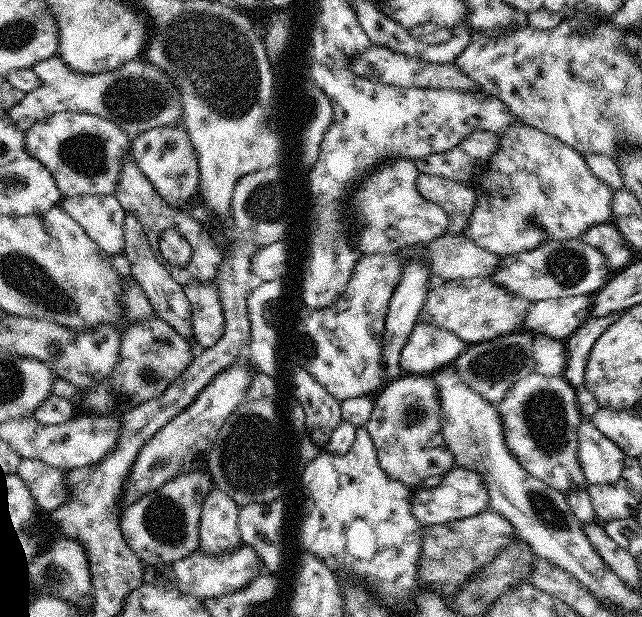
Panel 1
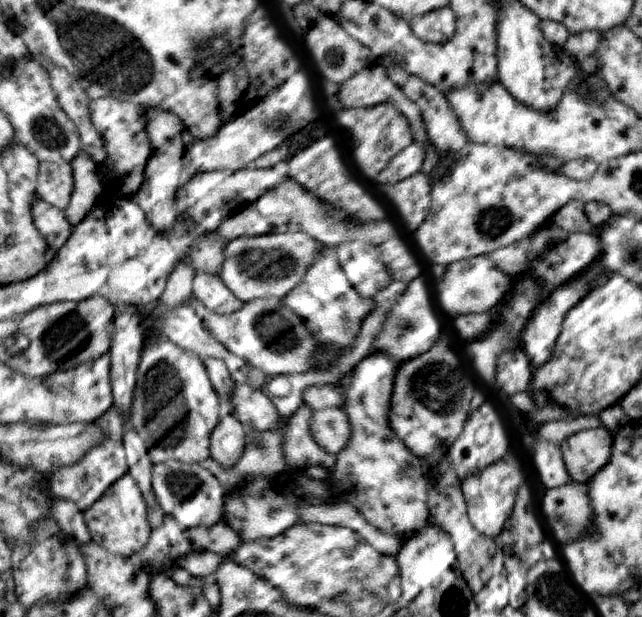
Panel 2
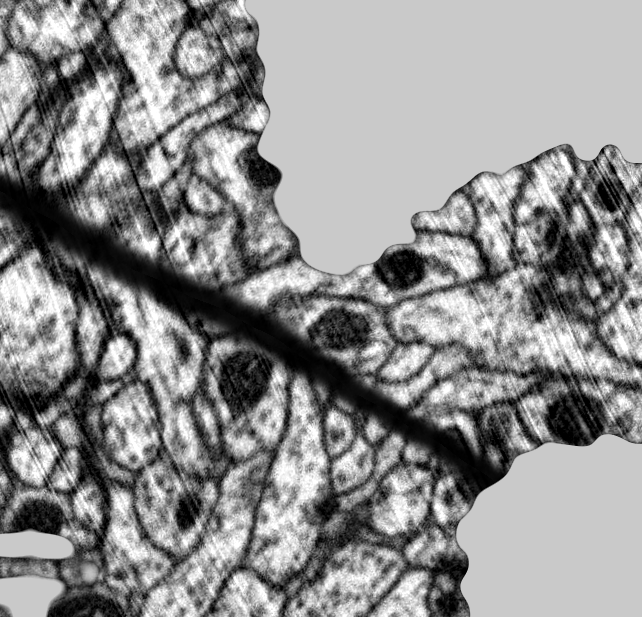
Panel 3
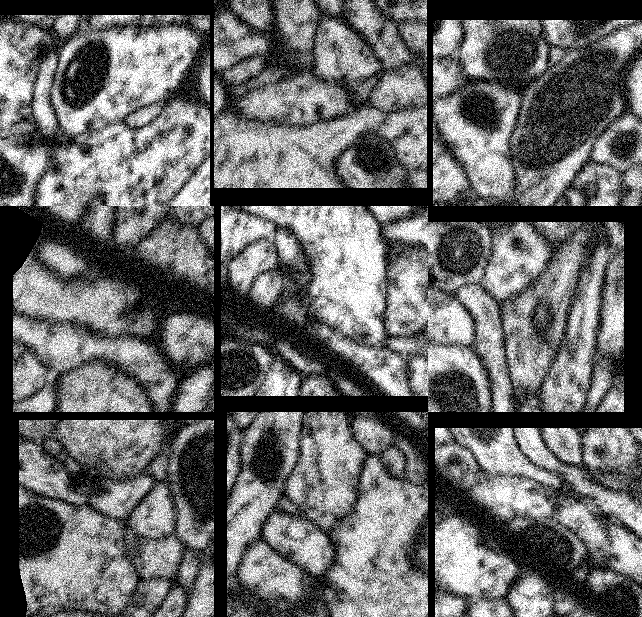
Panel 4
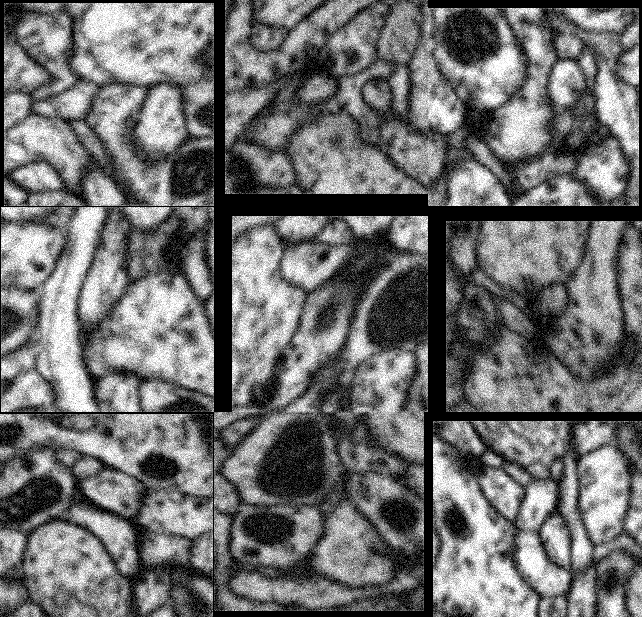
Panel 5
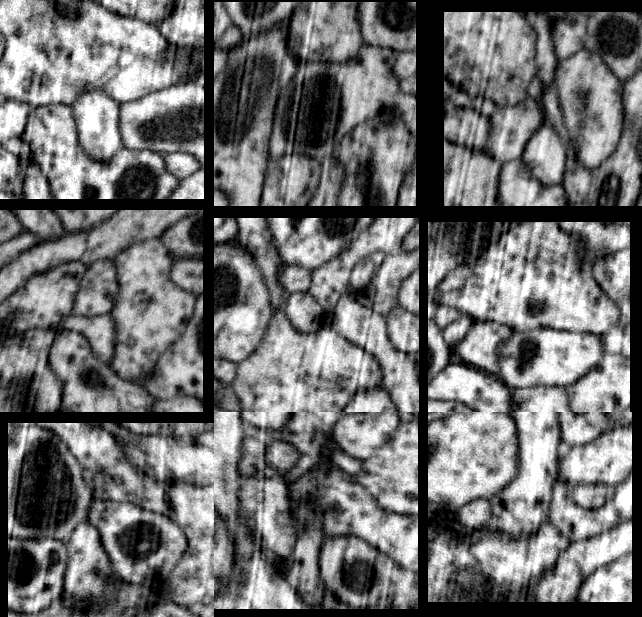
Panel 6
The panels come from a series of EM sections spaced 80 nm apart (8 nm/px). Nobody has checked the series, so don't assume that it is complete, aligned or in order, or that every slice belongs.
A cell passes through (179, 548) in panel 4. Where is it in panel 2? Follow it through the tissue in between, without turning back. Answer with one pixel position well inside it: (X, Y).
(565, 513)

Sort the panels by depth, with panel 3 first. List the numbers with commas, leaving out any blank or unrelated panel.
3, 2, 5, 6, 1, 4

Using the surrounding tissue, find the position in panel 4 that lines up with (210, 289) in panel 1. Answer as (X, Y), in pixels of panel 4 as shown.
(515, 374)

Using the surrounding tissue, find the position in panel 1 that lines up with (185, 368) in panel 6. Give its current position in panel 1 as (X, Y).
(262, 132)

